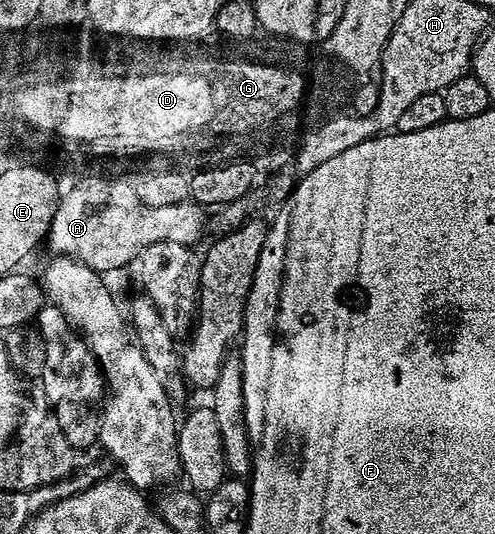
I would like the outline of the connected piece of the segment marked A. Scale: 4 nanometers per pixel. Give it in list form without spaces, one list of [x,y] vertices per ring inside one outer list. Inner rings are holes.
[[[87,174],[73,183],[76,184],[60,196],[46,247],[56,255],[77,259],[101,273],[116,271],[128,262],[139,260],[142,252],[158,241],[178,241],[178,245],[192,247],[203,237],[204,226],[210,223],[209,212],[199,203],[161,205],[159,209],[154,209],[154,205],[142,205],[131,182],[124,177]]]

